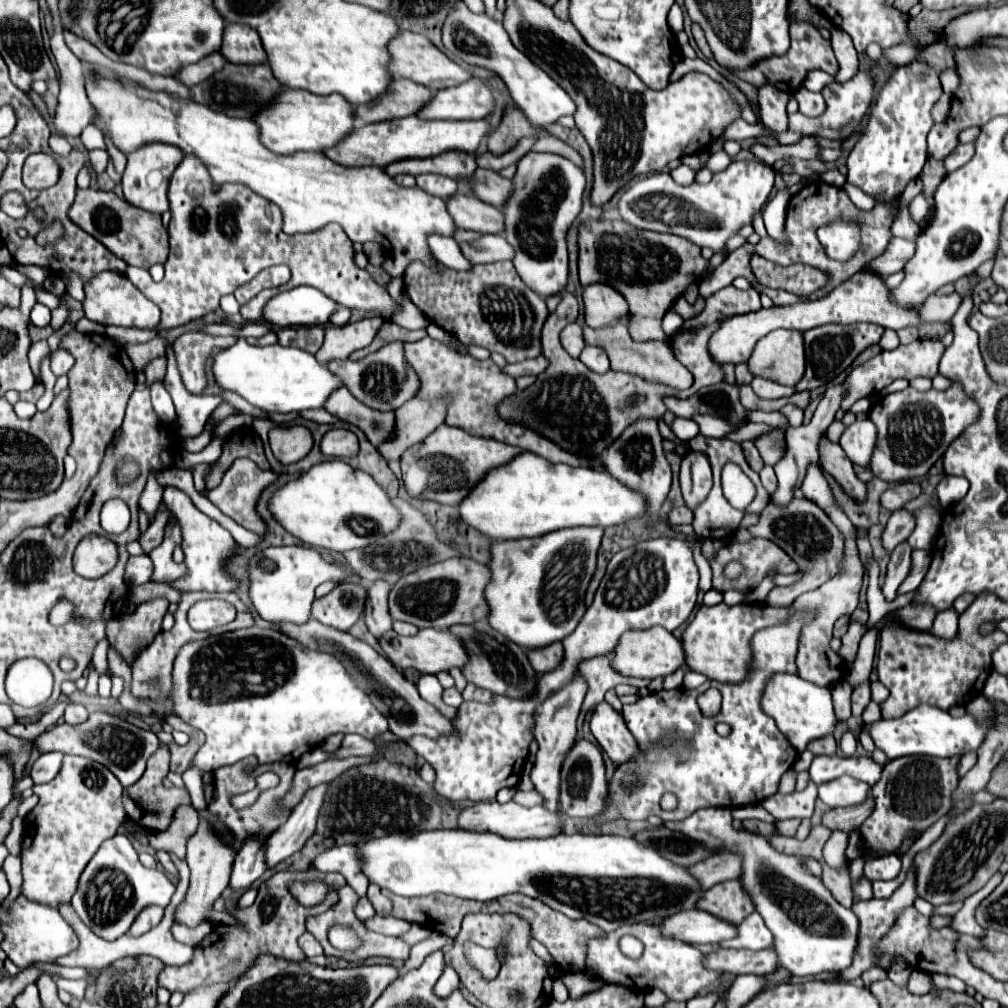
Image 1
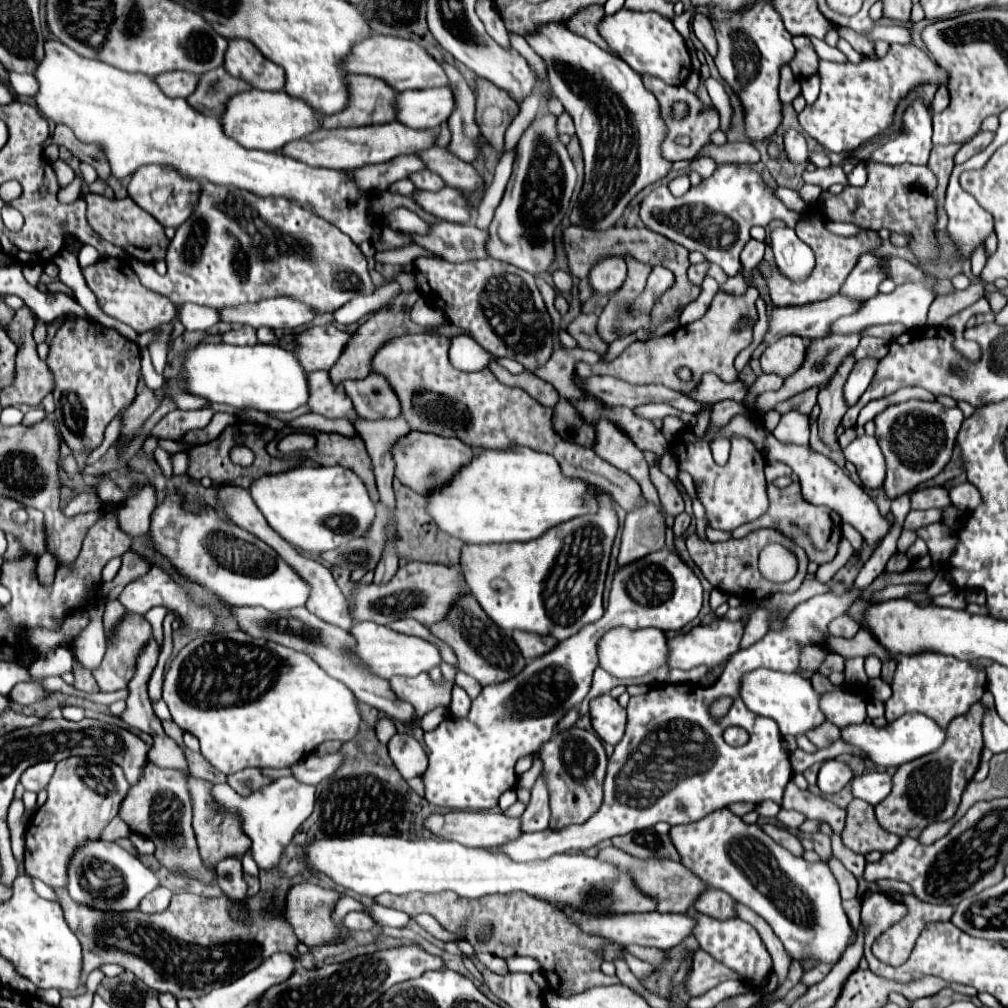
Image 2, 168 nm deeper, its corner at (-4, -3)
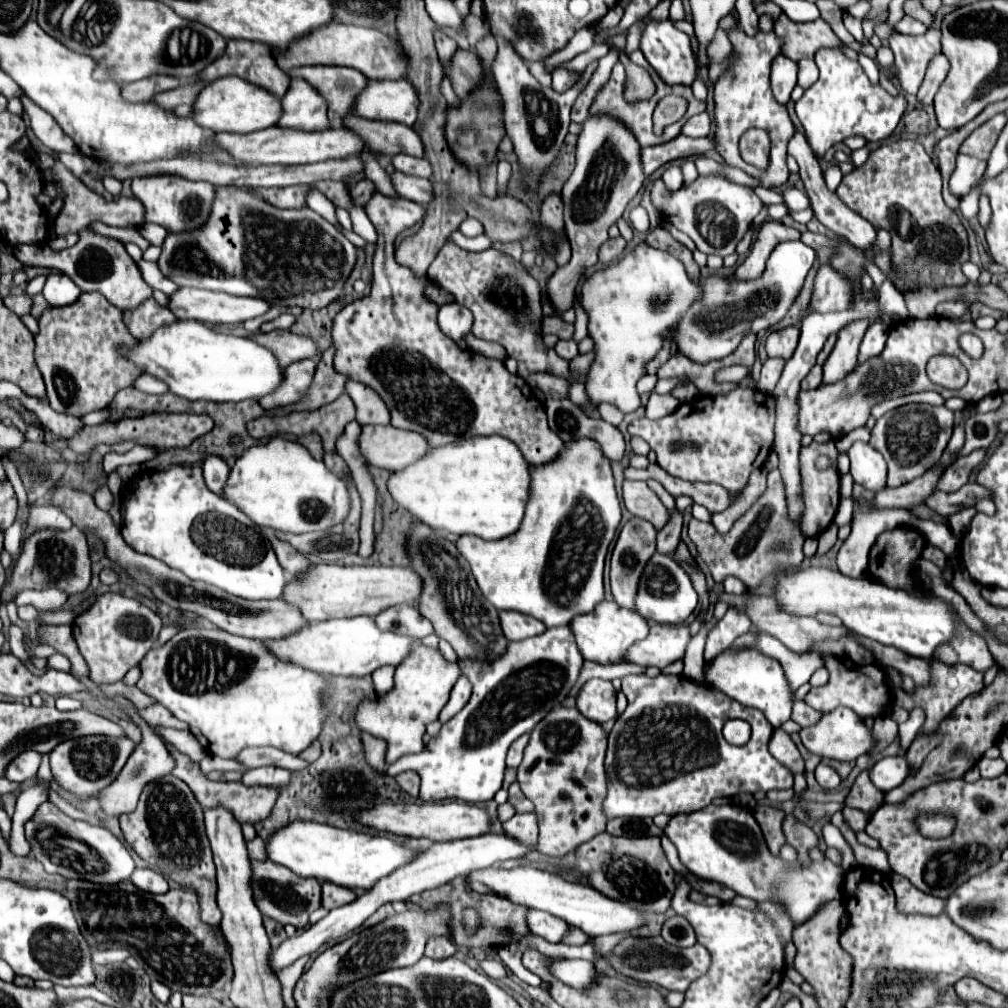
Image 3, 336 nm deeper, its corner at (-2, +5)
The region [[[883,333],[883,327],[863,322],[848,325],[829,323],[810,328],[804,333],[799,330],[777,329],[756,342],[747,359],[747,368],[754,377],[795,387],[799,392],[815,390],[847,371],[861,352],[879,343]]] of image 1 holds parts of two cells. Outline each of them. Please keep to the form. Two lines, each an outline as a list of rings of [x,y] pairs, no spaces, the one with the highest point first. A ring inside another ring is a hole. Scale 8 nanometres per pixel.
[[[863,322],[848,325],[829,323],[806,330],[803,333],[806,370],[801,381],[794,386],[796,391],[811,391],[829,384],[841,372],[847,371],[861,352],[879,343],[883,333],[883,327]]]
[[[777,329],[769,332],[756,342],[746,363],[749,372],[754,377],[763,378],[782,386],[794,387],[801,381],[806,370],[803,333],[791,329]]]

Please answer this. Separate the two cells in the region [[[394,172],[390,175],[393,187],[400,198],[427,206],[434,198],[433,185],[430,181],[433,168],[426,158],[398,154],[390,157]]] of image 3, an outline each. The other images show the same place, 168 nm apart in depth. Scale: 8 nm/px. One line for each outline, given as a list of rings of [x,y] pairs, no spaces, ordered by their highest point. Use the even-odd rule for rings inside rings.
[[[398,154],[394,157],[390,157],[390,160],[390,163],[394,165],[394,170],[405,173],[405,175],[421,177],[424,179],[430,179],[430,177],[432,177],[433,168],[426,158]]]
[[[394,170],[390,178],[400,198],[405,198],[408,201],[414,201],[424,206],[430,205],[431,201],[433,201],[434,190],[430,179],[405,175],[405,173],[397,170]]]

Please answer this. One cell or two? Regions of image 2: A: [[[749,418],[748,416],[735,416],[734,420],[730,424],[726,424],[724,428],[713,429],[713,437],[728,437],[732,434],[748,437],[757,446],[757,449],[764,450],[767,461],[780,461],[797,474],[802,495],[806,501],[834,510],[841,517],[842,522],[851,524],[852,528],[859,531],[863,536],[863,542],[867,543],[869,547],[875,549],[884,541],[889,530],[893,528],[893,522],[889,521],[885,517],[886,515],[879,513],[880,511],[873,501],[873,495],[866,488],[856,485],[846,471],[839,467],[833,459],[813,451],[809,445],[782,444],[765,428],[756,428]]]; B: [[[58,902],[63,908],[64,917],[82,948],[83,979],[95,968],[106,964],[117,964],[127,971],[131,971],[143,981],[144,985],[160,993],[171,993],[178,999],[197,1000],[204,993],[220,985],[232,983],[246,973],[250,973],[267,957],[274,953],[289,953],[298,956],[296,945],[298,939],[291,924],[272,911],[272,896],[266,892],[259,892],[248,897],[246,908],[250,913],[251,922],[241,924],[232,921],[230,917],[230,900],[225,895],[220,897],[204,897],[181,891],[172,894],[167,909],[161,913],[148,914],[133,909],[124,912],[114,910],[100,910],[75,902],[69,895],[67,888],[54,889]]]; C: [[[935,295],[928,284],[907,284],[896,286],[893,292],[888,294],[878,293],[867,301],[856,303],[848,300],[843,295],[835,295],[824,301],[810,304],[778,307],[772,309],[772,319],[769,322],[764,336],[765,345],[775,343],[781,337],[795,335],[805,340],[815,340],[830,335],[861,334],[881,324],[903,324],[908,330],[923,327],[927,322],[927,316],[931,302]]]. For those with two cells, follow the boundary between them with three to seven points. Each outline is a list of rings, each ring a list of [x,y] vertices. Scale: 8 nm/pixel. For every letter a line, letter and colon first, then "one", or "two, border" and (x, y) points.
A: one
B: one
C: two, border (860, 303), (853, 312), (838, 318), (829, 327), (828, 335)

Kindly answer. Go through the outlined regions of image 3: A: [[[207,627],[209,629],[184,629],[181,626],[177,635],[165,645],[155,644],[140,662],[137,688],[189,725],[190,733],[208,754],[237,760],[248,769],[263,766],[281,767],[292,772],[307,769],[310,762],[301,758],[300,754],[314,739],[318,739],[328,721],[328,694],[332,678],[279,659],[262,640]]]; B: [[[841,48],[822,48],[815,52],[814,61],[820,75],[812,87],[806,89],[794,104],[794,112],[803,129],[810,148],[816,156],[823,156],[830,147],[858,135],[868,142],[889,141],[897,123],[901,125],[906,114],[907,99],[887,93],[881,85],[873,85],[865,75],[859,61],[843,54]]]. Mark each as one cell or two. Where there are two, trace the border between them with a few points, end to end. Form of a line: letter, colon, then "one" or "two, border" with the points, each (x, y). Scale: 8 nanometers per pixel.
A: two, border (299, 755), (270, 745), (264, 745), (244, 748), (237, 755), (236, 759)
B: one

